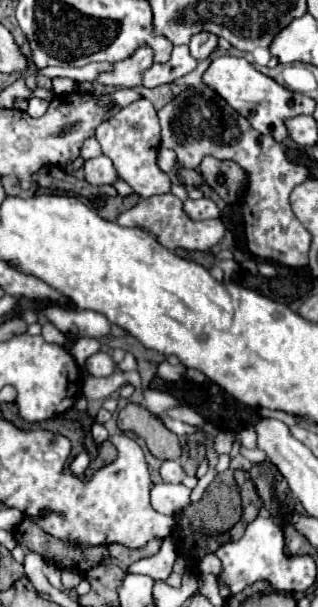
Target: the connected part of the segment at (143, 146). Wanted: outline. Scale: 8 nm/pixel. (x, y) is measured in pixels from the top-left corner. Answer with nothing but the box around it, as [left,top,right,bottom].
[95,98,171,198]

